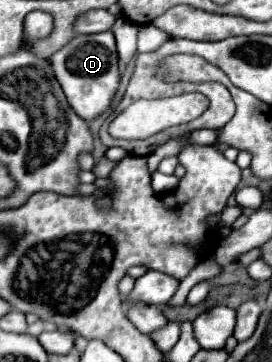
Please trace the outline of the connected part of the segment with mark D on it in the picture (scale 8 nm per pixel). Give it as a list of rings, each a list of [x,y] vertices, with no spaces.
[[[104,31],[96,35],[76,35],[68,45],[58,49],[50,57],[50,63],[68,103],[84,121],[92,121],[104,109],[108,109],[120,83],[118,53],[112,31]]]

